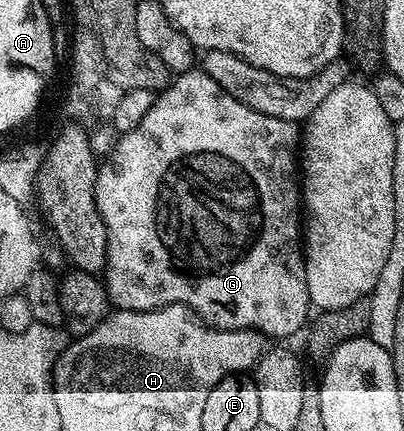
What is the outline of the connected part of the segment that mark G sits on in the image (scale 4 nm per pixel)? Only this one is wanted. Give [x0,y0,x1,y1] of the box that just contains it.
[95,70,311,337]

